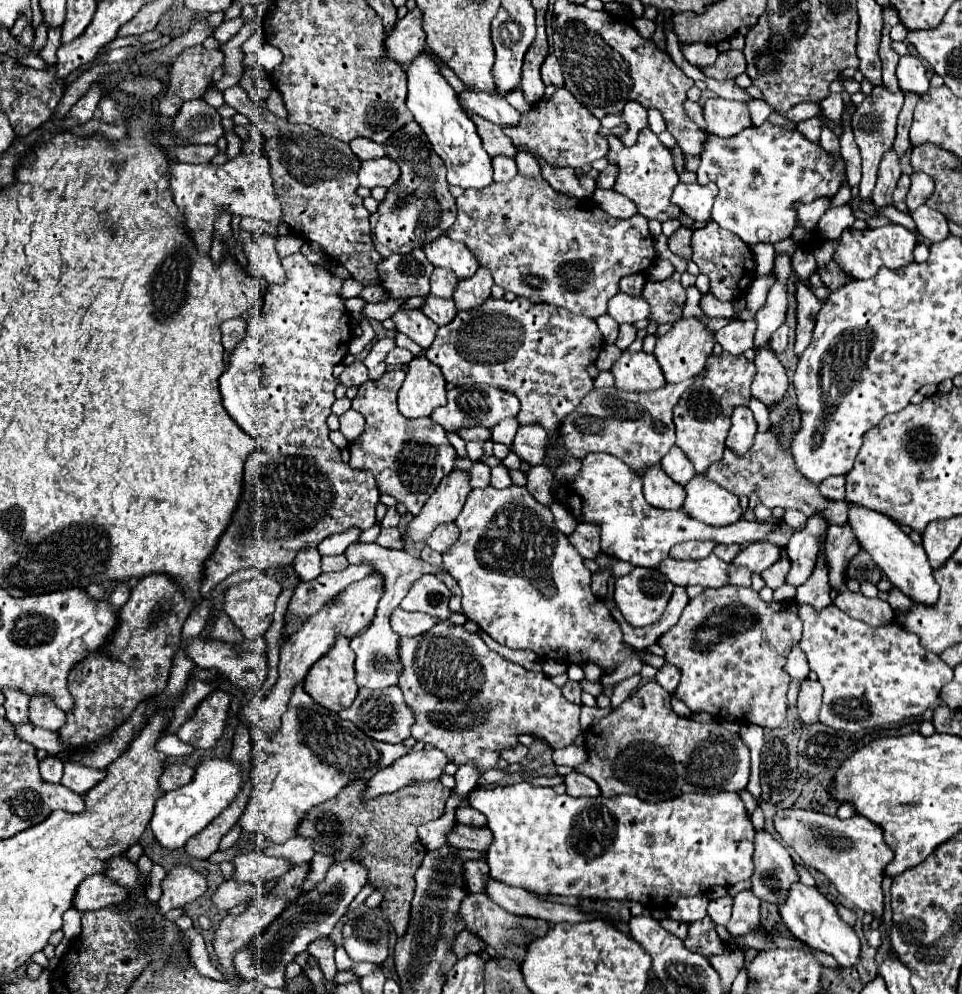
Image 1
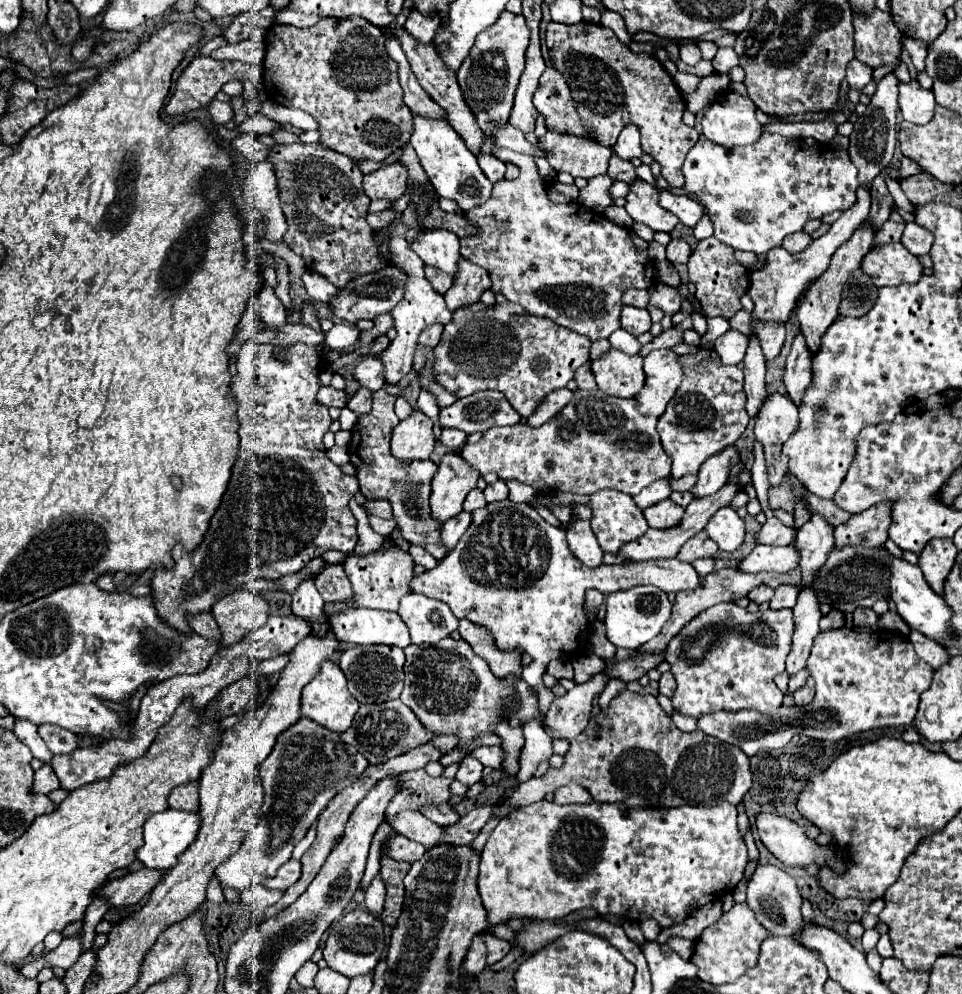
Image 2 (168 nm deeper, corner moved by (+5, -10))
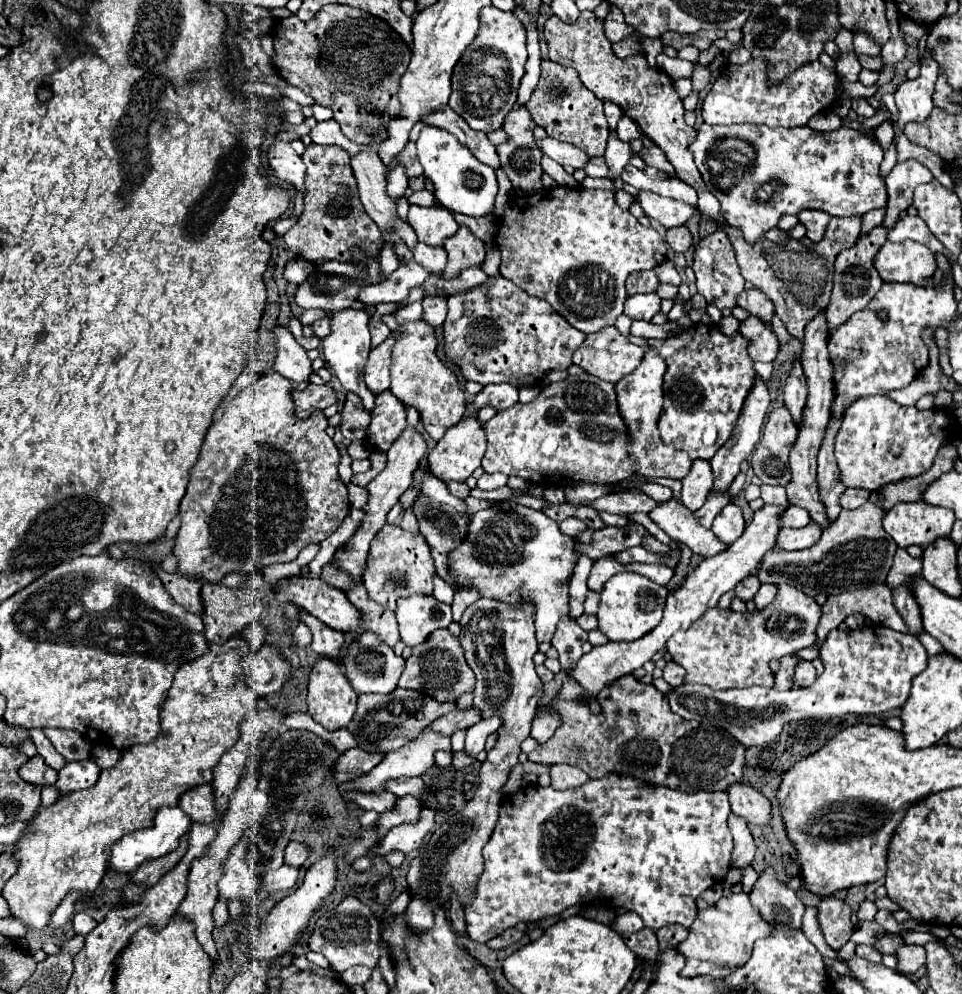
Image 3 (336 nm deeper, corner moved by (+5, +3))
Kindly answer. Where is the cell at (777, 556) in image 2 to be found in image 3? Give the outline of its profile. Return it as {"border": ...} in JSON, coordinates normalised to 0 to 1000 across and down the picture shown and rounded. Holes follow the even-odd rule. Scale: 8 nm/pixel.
{"border":[[[840,526],[840,530],[834,530],[834,532],[811,532],[805,550],[811,554],[838,552],[852,542],[852,536],[854,532],[848,526]]]}

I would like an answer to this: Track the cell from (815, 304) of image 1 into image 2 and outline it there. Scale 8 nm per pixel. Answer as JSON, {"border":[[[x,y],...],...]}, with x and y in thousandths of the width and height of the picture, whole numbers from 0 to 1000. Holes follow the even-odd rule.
{"border":[[[827,338],[825,346],[823,346],[823,354],[817,362],[817,370],[815,370],[815,388],[817,388],[817,398],[823,402],[825,408],[834,406],[836,394],[840,390],[840,386],[844,384],[844,372],[842,372],[842,354],[840,348],[836,346],[836,338]]]}

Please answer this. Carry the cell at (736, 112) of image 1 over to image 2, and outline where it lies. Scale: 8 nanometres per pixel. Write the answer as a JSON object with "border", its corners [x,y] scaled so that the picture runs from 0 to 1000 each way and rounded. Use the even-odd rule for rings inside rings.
{"border":[[[755,91],[730,117],[732,137],[753,147],[784,145],[794,129],[786,121],[786,107],[778,97]]]}

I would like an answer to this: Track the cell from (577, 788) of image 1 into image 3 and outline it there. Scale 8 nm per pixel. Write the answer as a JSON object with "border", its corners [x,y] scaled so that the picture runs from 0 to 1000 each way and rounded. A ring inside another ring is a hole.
{"border":[[[574,770],[572,782],[574,782],[576,794],[597,794],[613,784],[605,774],[595,770]]]}

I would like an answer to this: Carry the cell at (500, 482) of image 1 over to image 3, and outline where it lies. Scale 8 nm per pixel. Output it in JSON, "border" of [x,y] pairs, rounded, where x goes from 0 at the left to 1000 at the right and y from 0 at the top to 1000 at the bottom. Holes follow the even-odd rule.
{"border":[[[503,476],[499,482],[497,482],[497,490],[499,492],[518,492],[518,490],[524,490],[528,484],[526,478],[520,478],[520,476]]]}

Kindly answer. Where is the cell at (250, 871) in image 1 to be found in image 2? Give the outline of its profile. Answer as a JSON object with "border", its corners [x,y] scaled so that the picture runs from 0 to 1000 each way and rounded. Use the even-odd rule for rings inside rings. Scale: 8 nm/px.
{"border":[[[301,863],[295,871],[291,871],[287,883],[277,883],[274,885],[274,891],[277,893],[287,893],[287,895],[297,895],[299,891],[304,891],[312,883],[312,877],[314,877],[312,865]]]}

